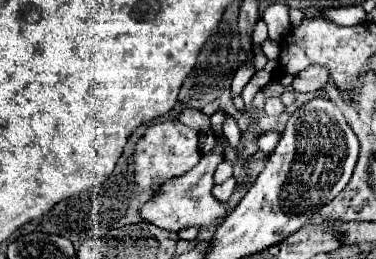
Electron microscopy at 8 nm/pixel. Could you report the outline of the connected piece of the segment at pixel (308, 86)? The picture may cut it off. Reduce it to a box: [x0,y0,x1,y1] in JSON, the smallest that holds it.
[292,66,330,92]

